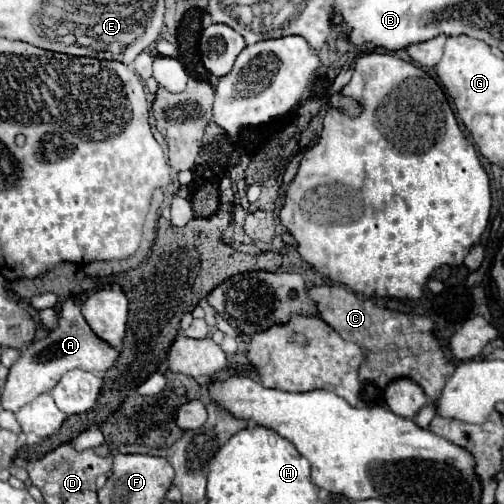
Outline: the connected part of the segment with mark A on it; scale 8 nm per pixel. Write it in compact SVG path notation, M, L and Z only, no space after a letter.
M67 298L61 302L59 326L53 332L49 332L45 338L29 344L25 352L21 352L17 362L9 368L9 376L1 392L1 408L17 412L21 406L31 402L39 394L49 392L65 372L73 368L87 370L87 372L105 372L107 368L113 366L115 358L117 352L111 346L107 346L107 342L99 340L95 332L87 326L85 318L81 316L79 304Z

